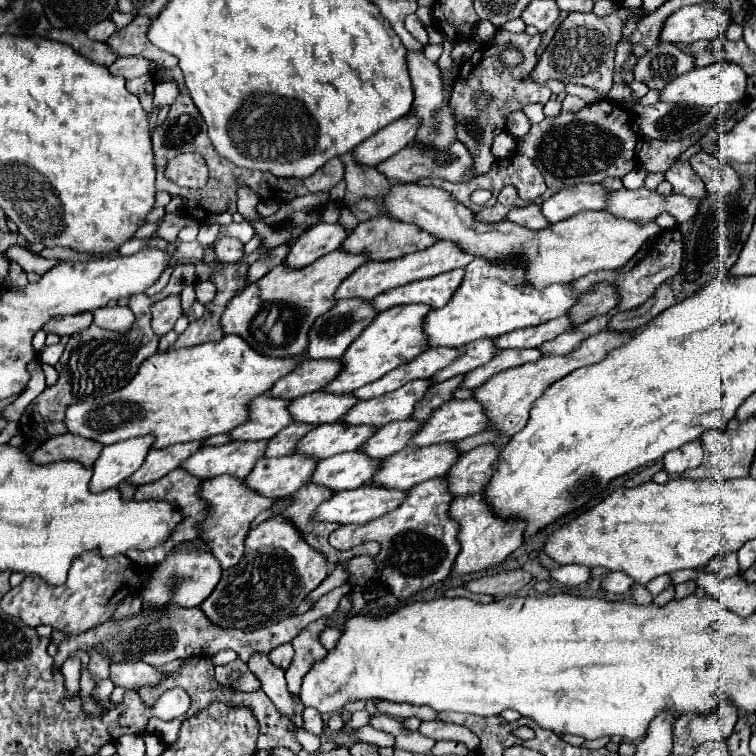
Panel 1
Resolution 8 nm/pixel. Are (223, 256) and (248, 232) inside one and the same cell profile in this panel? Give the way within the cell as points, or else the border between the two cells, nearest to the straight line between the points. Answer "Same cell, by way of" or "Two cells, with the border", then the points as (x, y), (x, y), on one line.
Two cells, with the border (215, 242), (218, 242), (220, 238), (224, 238), (224, 236), (232, 236), (233, 238), (239, 238), (239, 240), (241, 240), (241, 242), (245, 245)

